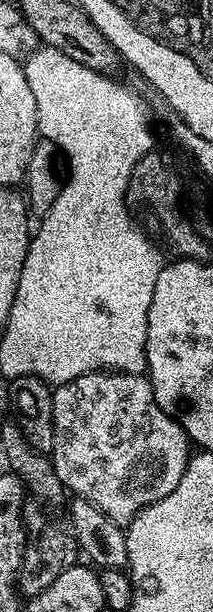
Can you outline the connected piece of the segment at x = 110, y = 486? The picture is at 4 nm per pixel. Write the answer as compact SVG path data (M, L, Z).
M123 372L83 374L69 382L59 383L53 389L52 403L54 404L54 444L50 451L50 457L54 464L54 472L60 474L62 484L75 497L84 498L90 504L94 504L94 508L106 512L106 516L110 516L110 520L127 524L131 522L132 517L139 510L146 508L150 504L154 504L158 500L162 500L162 496L170 496L170 492L174 492L174 488L178 488L178 480L182 480L182 476L188 467L188 459L190 457L188 446L190 447L190 439L186 431L169 414L162 412L162 408L158 408L158 404L154 400L152 383L148 381L144 374L125 374Z

